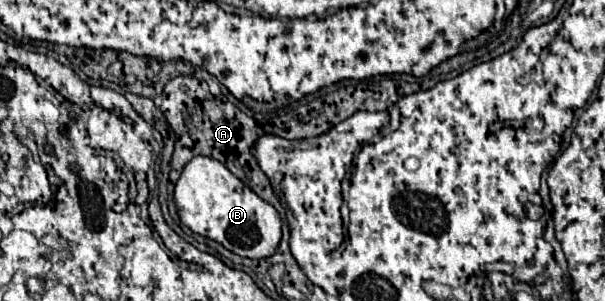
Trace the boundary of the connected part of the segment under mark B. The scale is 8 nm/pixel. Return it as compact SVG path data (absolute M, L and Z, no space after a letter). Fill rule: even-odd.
M195 156L181 172L175 184L175 204L179 218L193 232L217 240L227 250L247 256L265 258L275 252L281 240L279 212L245 186L223 162Z

